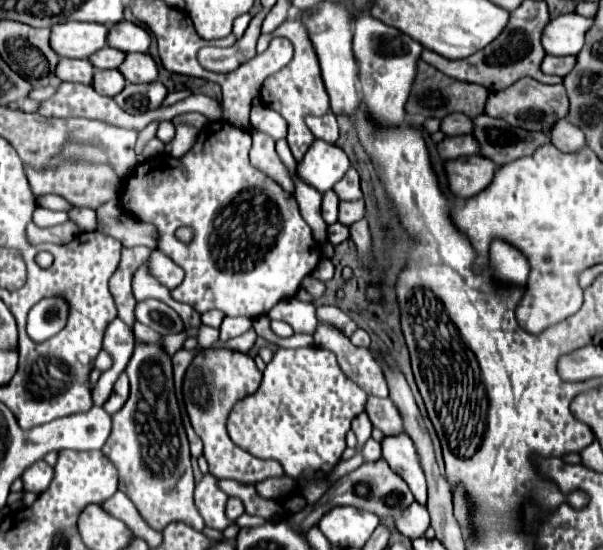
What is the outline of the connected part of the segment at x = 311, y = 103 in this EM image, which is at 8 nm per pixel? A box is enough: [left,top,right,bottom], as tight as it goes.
[256,19,330,161]

